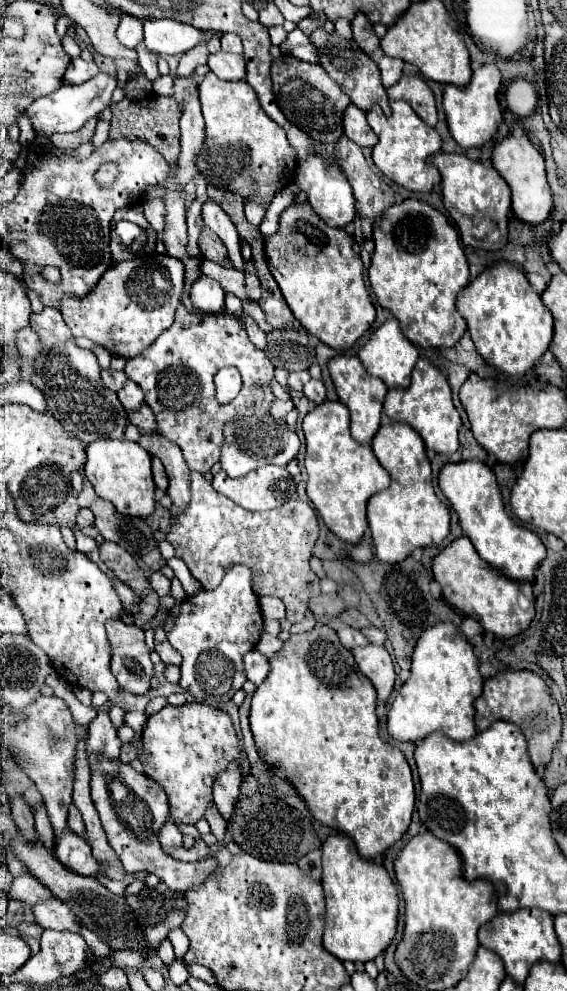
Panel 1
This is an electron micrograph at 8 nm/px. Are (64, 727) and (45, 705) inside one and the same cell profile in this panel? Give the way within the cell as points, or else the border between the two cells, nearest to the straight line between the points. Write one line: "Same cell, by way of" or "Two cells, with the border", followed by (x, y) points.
Same cell, by way of (49, 721)

